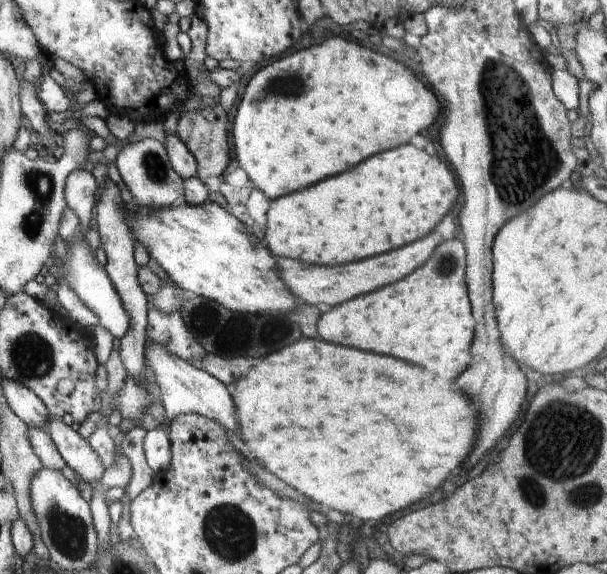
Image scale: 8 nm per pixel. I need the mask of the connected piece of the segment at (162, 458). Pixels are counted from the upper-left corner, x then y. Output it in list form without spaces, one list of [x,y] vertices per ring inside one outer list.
[[[165,427],[149,430],[144,437],[144,454],[153,473],[165,473],[171,465],[170,437]]]

